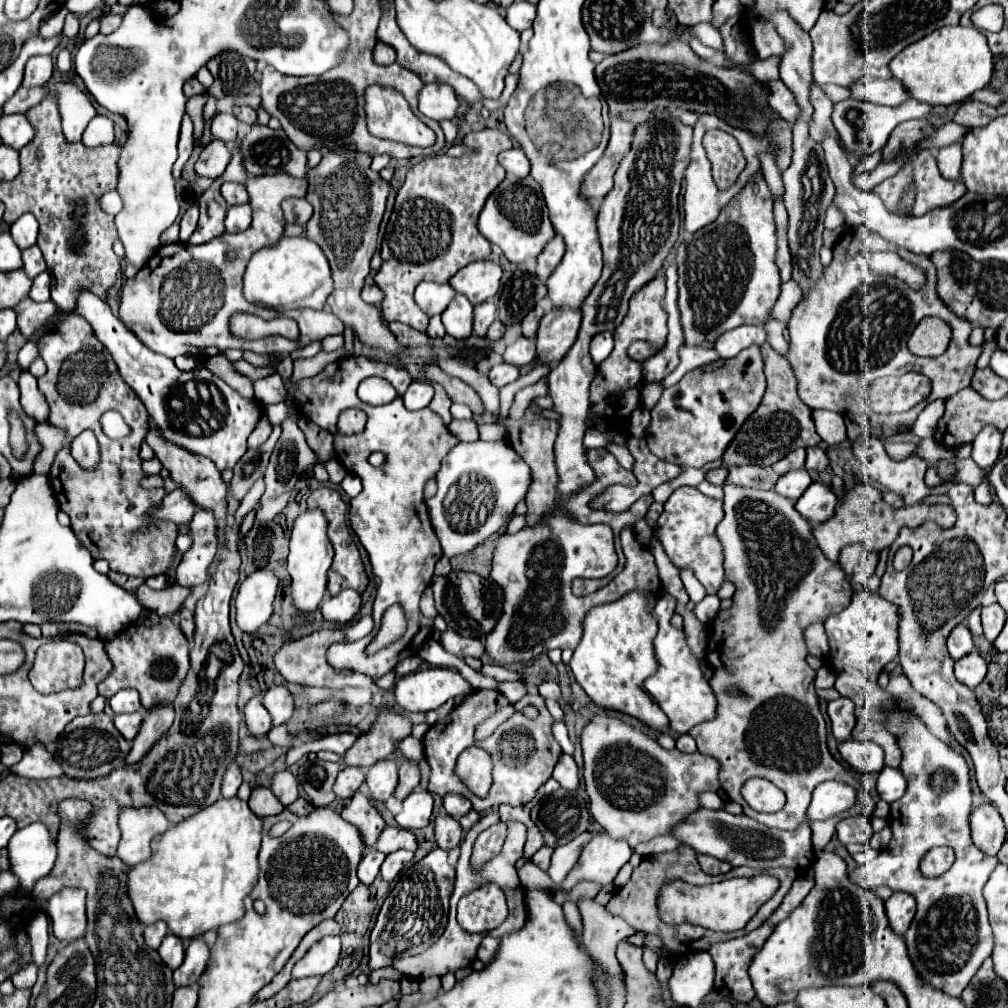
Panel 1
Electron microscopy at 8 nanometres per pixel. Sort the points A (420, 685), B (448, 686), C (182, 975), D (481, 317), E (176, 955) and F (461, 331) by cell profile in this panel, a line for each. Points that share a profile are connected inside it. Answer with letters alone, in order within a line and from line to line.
A B
C
D
E
F

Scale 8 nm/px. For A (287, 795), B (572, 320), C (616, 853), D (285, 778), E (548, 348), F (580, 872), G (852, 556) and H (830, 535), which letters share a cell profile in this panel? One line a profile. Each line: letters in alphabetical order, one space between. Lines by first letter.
A D
B E
C F
G
H

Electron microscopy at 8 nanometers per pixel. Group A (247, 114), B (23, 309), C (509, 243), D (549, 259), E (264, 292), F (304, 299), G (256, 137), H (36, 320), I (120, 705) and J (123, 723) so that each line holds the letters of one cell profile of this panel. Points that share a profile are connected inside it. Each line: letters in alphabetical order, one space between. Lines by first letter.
A
B H
C
D
E F
G
I
J

